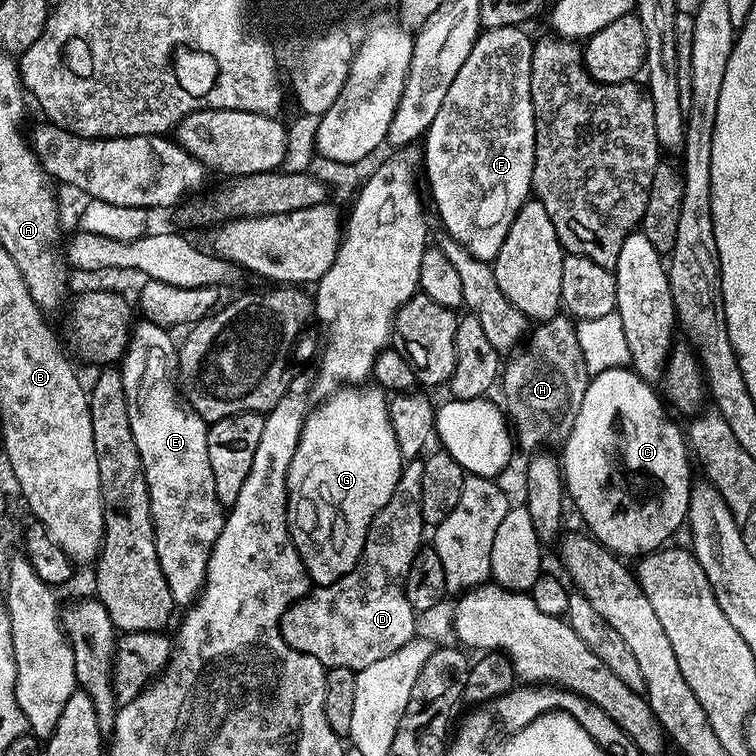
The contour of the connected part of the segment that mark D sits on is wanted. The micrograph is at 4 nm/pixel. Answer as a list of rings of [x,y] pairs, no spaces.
[[[409,460],[401,467],[400,481],[394,486],[394,494],[390,494],[390,502],[378,510],[370,530],[366,534],[364,553],[360,555],[360,563],[350,574],[346,574],[338,582],[313,587],[308,595],[292,604],[284,611],[280,620],[282,638],[294,650],[306,654],[310,658],[318,658],[325,669],[340,667],[355,672],[367,668],[382,658],[394,654],[394,650],[402,650],[406,642],[416,635],[417,613],[412,611],[410,602],[406,602],[406,574],[410,574],[410,562],[420,553],[425,543],[426,525],[420,513],[422,498],[422,470],[424,460]]]

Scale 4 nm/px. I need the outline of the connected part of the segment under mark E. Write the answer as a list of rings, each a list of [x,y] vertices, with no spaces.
[[[147,318],[141,321],[141,324],[139,321],[133,327],[128,349],[124,351],[124,359],[119,361],[118,367],[130,414],[130,434],[134,434],[134,446],[138,446],[148,487],[158,562],[162,566],[166,586],[170,586],[173,605],[190,606],[200,597],[204,588],[206,566],[210,562],[214,542],[218,542],[218,534],[222,534],[226,508],[218,502],[218,494],[214,494],[214,470],[210,470],[208,457],[209,425],[197,412],[182,403],[182,392],[177,380],[180,367],[177,341],[172,341],[173,333],[169,329]]]

